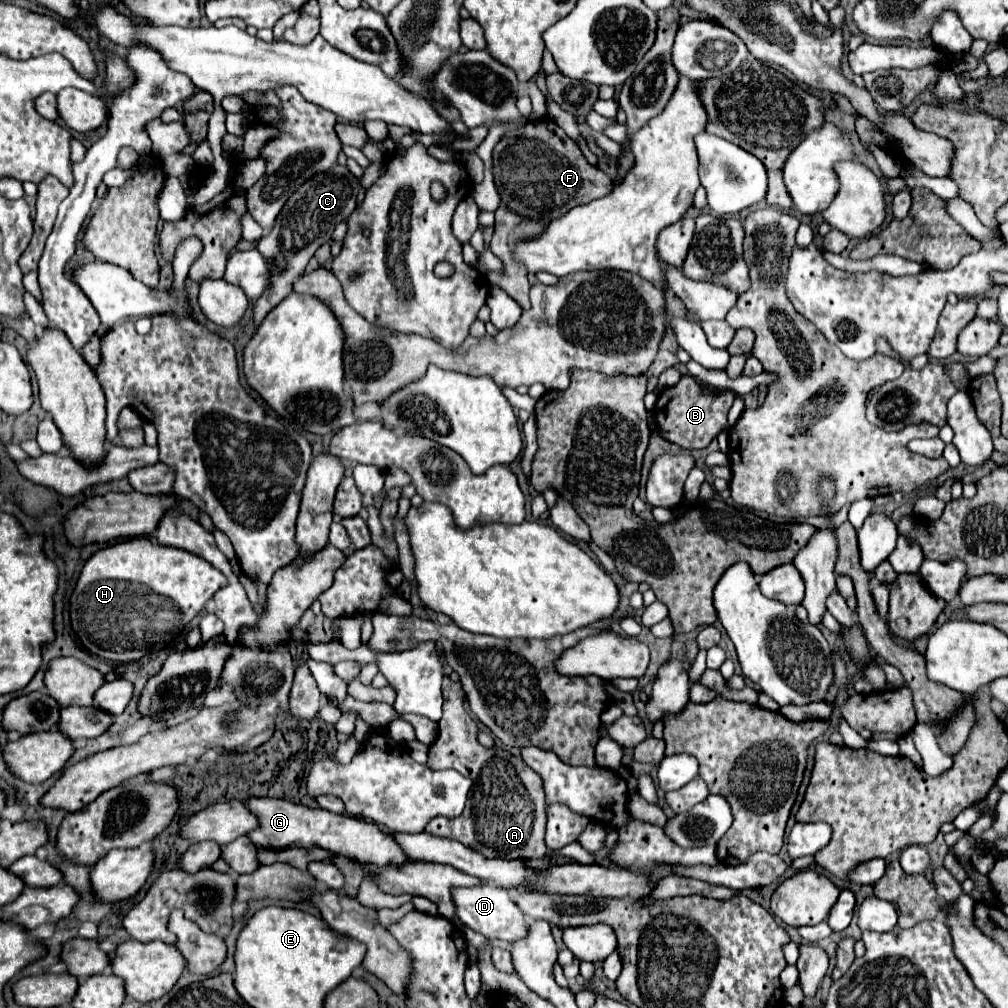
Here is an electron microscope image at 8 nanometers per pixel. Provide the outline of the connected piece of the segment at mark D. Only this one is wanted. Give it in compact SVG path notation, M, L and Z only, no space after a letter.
M481 884L481 886L471 886L471 888L451 888L453 894L453 904L455 904L455 914L457 918L471 930L497 940L519 940L525 934L525 924L527 918L525 914L513 906L513 900L509 896L509 892L505 892L503 888L491 886L491 884Z

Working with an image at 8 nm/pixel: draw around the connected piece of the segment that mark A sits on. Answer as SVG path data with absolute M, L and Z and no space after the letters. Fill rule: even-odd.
M445 678L443 680L443 696L445 696L443 718L437 722L439 734L429 748L427 766L431 770L453 768L461 776L471 778L473 788L469 792L471 800L467 802L469 806L465 808L465 814L461 814L457 818L437 816L431 820L431 824L425 830L433 832L435 836L455 838L455 840L463 842L465 846L477 850L485 858L497 858L499 856L505 860L513 860L513 858L541 858L541 856L545 856L545 842L543 842L543 836L545 836L545 792L543 792L541 776L537 772L533 772L523 762L521 756L513 756L511 752L501 750L501 748L485 748L477 742L477 724L465 712L465 692L463 692L459 682L451 682L449 678Z

